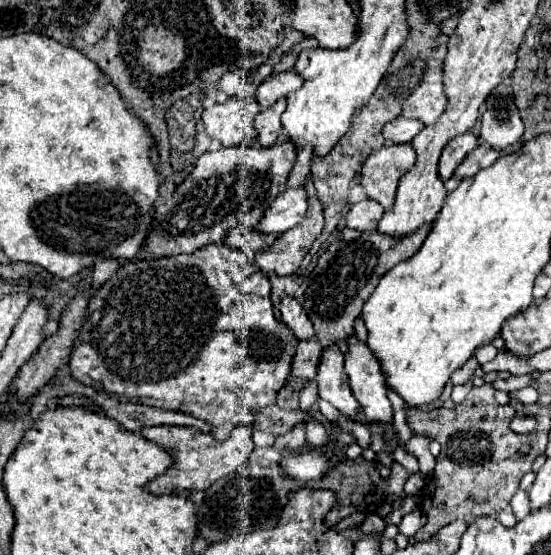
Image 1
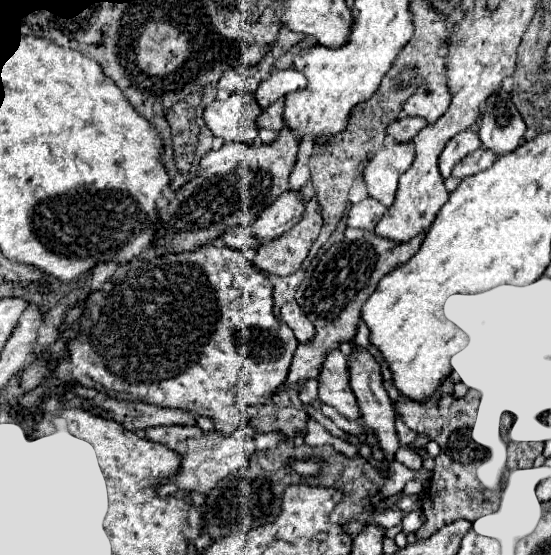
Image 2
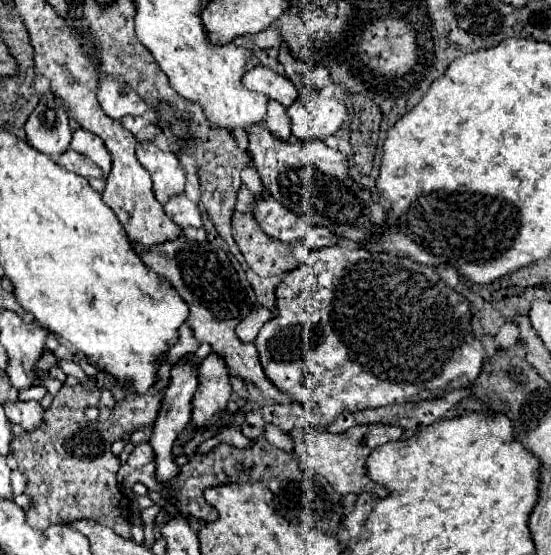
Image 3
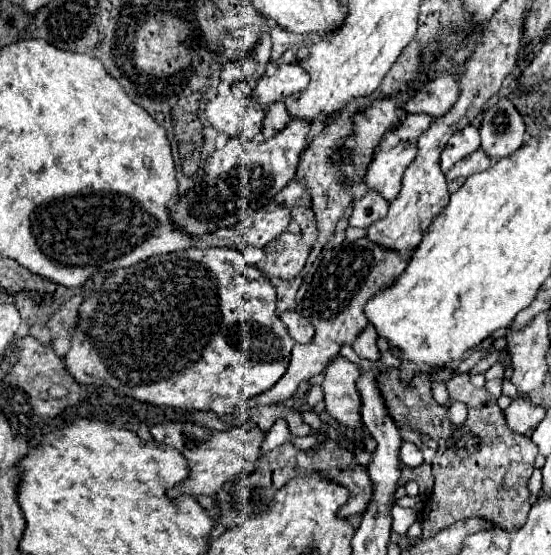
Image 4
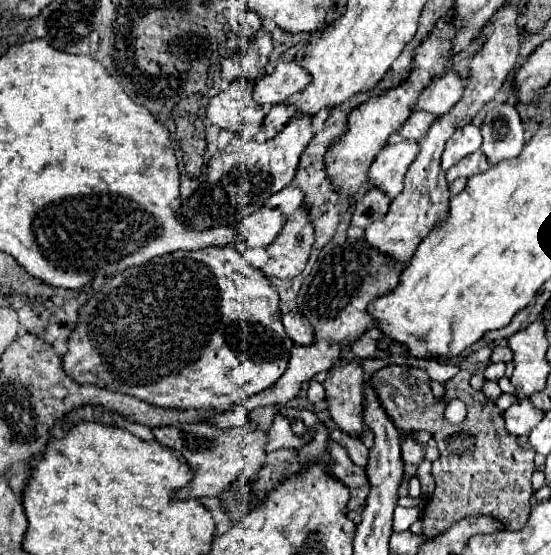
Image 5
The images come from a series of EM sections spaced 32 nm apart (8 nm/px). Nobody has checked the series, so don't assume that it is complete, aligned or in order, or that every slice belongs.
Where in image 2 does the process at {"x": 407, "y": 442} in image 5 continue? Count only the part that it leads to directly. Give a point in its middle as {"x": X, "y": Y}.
{"x": 408, "y": 458}

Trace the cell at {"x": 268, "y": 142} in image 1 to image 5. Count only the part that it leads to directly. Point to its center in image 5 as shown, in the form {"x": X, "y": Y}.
{"x": 279, "y": 116}

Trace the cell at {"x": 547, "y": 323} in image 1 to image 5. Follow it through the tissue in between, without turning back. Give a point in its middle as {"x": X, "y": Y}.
{"x": 529, "y": 346}

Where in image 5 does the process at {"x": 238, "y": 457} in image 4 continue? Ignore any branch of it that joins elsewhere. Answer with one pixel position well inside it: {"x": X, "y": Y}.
{"x": 218, "y": 457}

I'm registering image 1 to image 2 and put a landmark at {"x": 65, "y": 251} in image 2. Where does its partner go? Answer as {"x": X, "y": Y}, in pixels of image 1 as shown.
{"x": 65, "y": 251}

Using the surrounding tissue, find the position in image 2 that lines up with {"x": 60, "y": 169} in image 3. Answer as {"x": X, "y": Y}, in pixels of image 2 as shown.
{"x": 490, "y": 169}

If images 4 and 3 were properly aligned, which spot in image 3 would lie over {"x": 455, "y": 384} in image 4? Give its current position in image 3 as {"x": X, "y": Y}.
{"x": 95, "y": 384}

